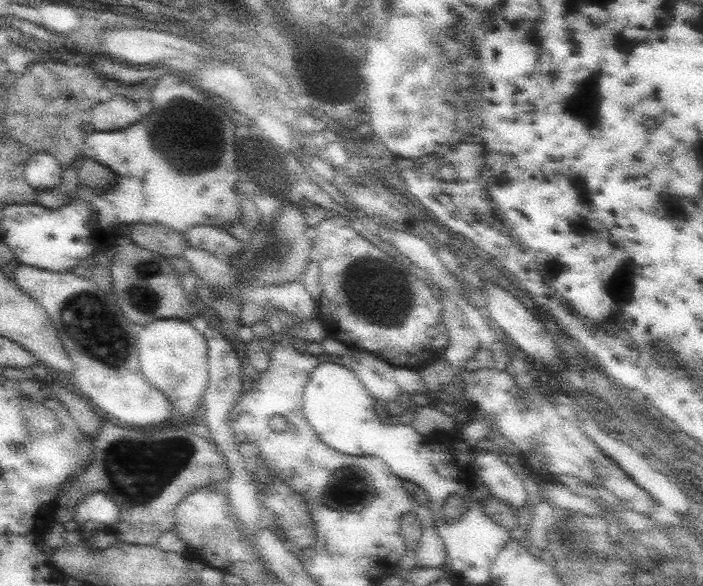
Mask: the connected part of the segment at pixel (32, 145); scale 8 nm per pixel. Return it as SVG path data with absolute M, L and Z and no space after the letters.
M63 62L31 64L5 92L7 94L3 116L5 132L13 140L29 146L31 154L51 152L59 160L59 170L65 170L73 164L77 154L83 152L83 144L87 138L87 134L83 132L83 124L87 124L93 106L99 104L97 98L99 88L101 88L99 76L87 66L67 68Z

